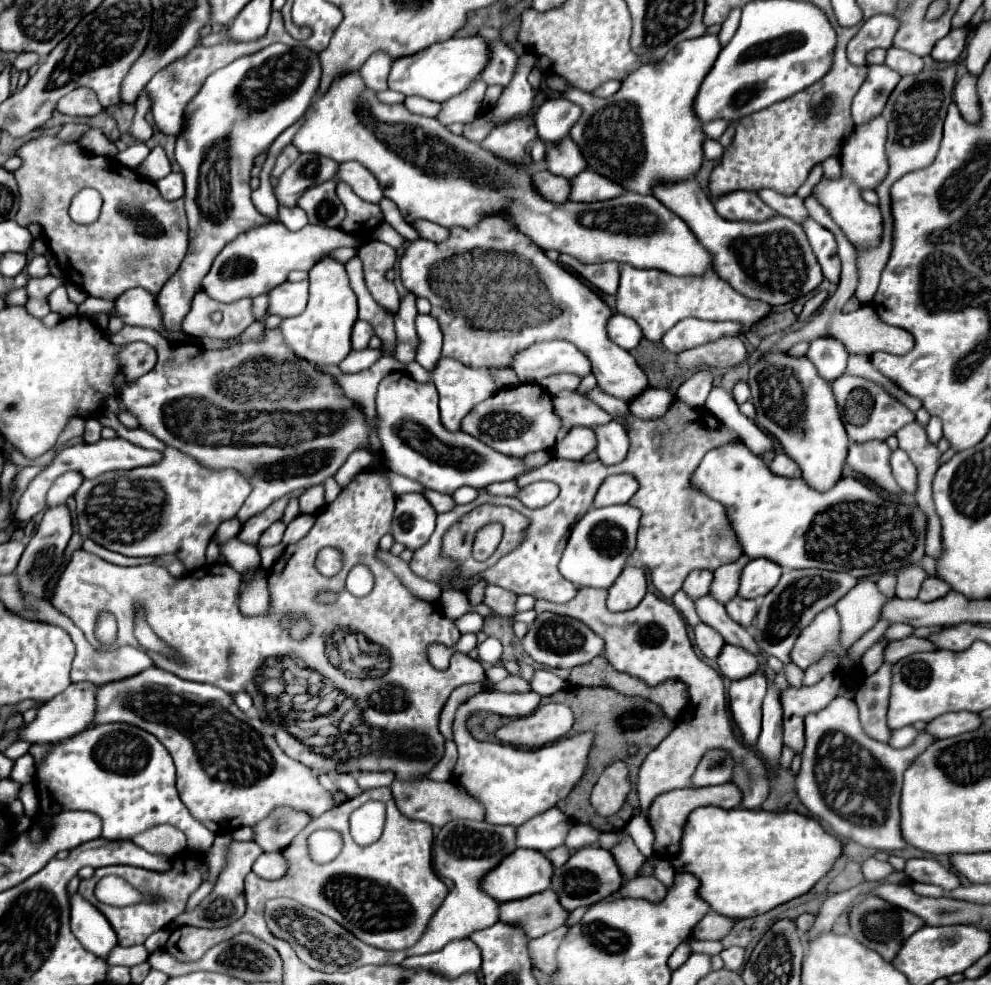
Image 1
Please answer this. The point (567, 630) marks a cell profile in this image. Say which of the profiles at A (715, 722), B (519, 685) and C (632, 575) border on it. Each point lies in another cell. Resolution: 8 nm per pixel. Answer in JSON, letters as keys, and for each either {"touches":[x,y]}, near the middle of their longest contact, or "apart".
{"A":{"touches":[582,623]},"B":"apart","C":"apart"}

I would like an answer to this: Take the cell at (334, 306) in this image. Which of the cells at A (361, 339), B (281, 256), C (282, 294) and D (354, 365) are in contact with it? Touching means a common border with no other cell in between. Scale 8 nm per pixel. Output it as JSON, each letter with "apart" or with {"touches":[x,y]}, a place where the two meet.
{"A":{"touches":[350,334]},"B":{"touches":[317,261]},"C":{"touches":[306,304]},"D":{"touches":[345,357]}}

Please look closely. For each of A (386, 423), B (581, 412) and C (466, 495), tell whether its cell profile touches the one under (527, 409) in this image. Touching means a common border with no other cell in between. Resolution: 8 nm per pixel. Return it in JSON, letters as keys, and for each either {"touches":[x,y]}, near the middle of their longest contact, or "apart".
{"A":{"touches":[489,445]},"B":{"touches":[558,417]},"C":"apart"}

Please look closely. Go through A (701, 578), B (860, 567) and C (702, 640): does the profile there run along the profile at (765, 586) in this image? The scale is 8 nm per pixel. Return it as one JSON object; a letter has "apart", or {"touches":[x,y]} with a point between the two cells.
{"A":"apart","B":{"touches":[769,559]},"C":"apart"}

